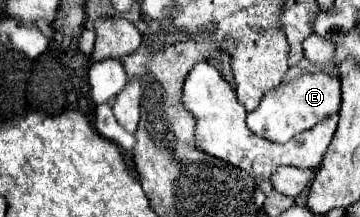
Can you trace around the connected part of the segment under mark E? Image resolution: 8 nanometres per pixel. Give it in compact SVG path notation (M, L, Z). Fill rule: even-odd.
M324 72L302 74L290 82L280 84L274 90L266 92L262 96L258 108L254 112L248 112L246 124L254 134L282 144L282 142L290 140L294 134L312 128L318 120L338 112L338 104L340 104L340 84L338 84L336 76L330 76Z

